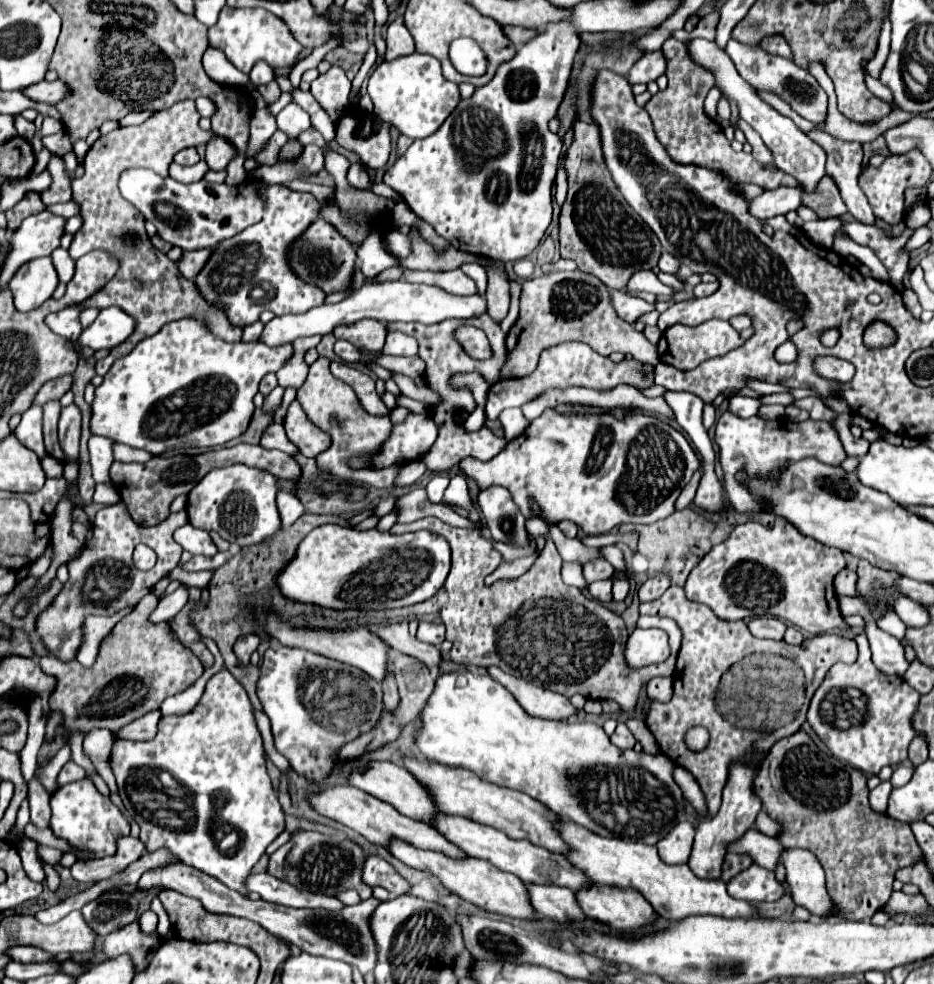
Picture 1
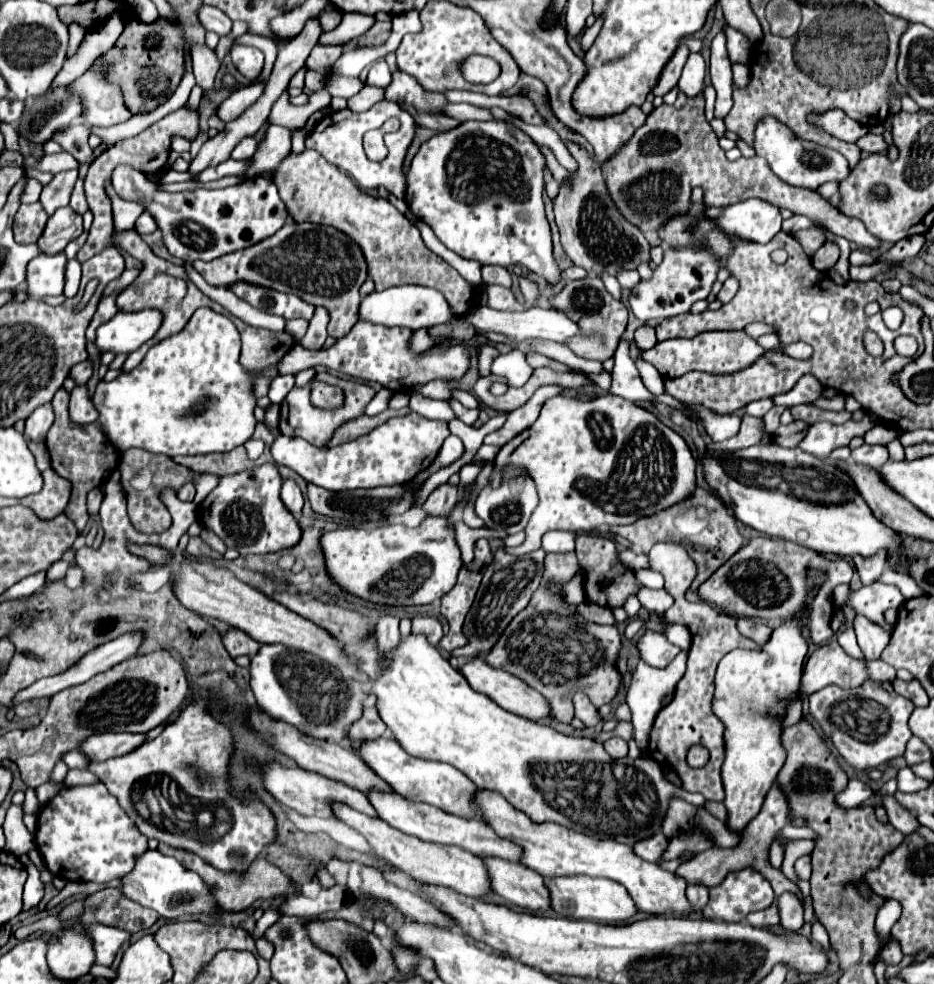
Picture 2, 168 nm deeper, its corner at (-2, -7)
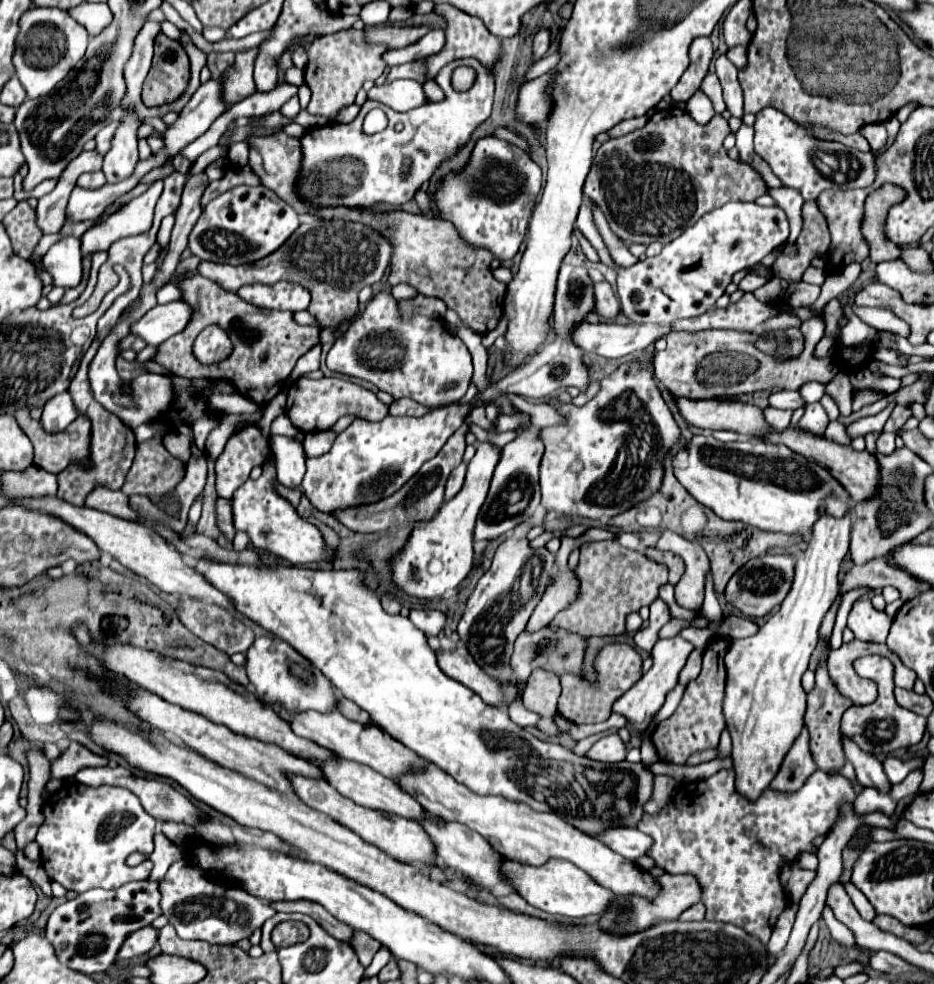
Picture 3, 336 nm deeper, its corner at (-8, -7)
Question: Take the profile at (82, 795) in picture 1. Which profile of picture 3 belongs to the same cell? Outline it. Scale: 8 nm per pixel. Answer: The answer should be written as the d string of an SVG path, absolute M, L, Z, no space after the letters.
M66 783L62 785L56 793L52 793L42 807L44 813L44 823L38 829L36 835L36 843L40 845L40 861L42 867L46 869L48 877L52 881L58 881L60 885L64 885L68 891L88 891L94 887L102 887L102 889L118 889L120 885L126 885L126 881L140 881L146 879L152 871L152 861L146 859L136 867L126 865L128 855L132 853L142 853L146 857L150 857L150 853L154 851L154 827L156 821L154 817L150 817L138 797L134 793L130 793L124 787L110 787L110 785L100 785L100 787L90 787L90 785L82 785L82 783Z

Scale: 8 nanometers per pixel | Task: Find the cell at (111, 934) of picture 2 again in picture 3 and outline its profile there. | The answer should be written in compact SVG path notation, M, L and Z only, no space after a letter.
M142 927L134 933L130 933L120 951L118 951L118 961L124 961L124 959L130 959L130 957L136 957L136 955L144 955L148 953L152 947L154 947L154 941L158 937L158 931L154 927Z

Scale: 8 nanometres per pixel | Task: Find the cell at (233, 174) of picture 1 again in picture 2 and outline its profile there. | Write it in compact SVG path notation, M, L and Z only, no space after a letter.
M244 139L244 141L240 141L238 145L236 145L236 149L232 151L232 159L236 159L236 161L244 161L244 159L250 159L252 155L254 155L254 151L256 151L256 139Z

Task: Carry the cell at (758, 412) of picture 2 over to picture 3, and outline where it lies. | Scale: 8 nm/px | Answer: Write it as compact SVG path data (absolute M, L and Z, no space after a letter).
M780 391L768 397L768 405L776 409L798 409L804 407L800 395L796 391Z

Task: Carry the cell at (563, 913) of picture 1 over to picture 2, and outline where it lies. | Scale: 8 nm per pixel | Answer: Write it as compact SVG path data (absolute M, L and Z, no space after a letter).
M488 857L482 861L488 869L488 881L492 881L492 889L496 895L524 909L550 909L550 895L540 873L500 857Z

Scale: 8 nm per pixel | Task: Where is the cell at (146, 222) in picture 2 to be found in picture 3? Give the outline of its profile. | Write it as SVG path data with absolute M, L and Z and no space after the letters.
M156 181L148 191L128 201L122 209L118 209L112 217L108 217L102 225L88 229L82 235L82 253L96 253L108 249L114 241L126 235L138 235L148 231L152 225L154 205L162 193L162 181Z

